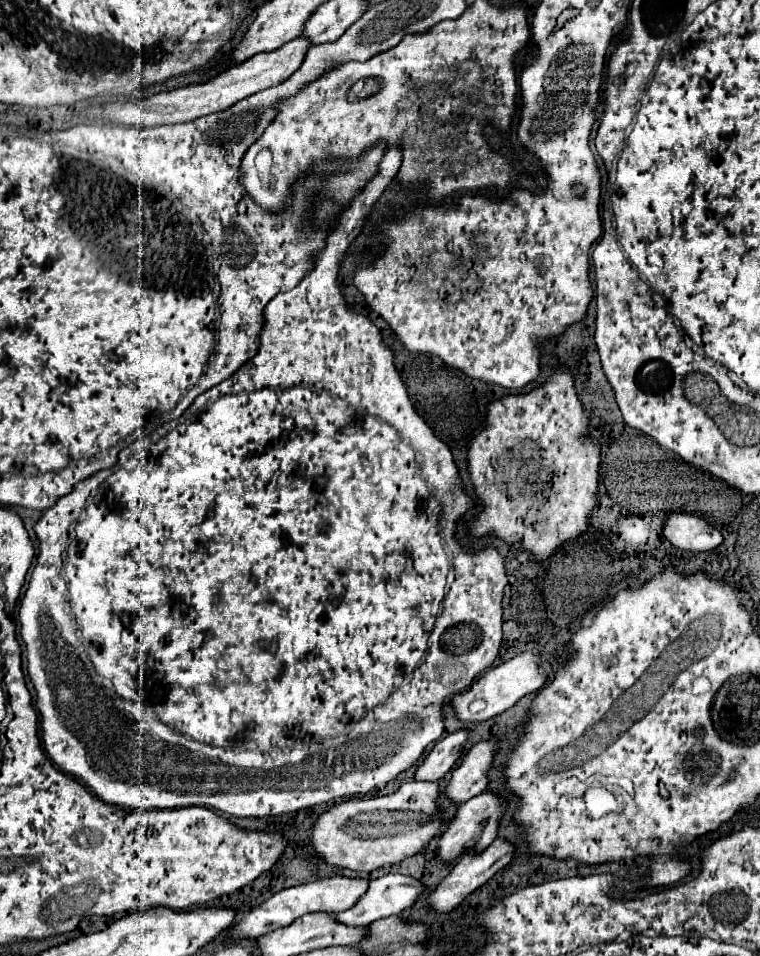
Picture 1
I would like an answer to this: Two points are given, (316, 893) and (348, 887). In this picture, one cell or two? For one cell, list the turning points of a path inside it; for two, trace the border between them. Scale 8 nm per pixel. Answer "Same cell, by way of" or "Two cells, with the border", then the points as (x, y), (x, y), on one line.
Same cell, by way of (333, 897)

